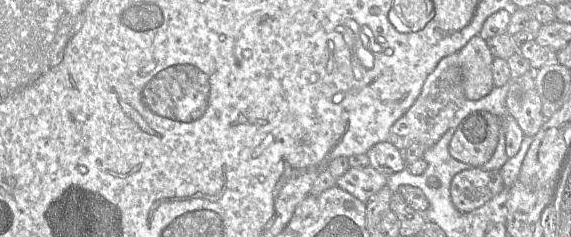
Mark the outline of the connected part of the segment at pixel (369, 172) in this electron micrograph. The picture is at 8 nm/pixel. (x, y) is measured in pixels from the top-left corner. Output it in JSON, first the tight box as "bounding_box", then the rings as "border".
{"bounding_box":[336,166,387,203],"border":[[[371,166],[350,167],[345,174],[336,179],[336,184],[366,203],[372,195],[387,185],[387,175]]]}

